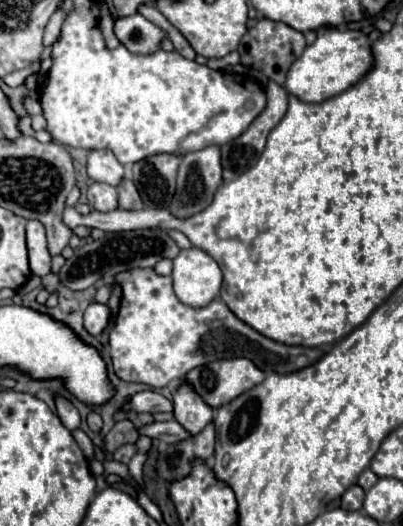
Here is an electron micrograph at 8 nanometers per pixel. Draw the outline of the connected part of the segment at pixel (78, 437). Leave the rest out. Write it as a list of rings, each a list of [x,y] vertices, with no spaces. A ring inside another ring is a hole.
[[[77,429],[77,431],[73,431],[73,435],[75,435],[75,441],[79,443],[79,447],[83,449],[83,453],[85,453],[85,457],[91,461],[93,457],[95,457],[95,449],[93,449],[93,441],[81,431],[81,429]]]

